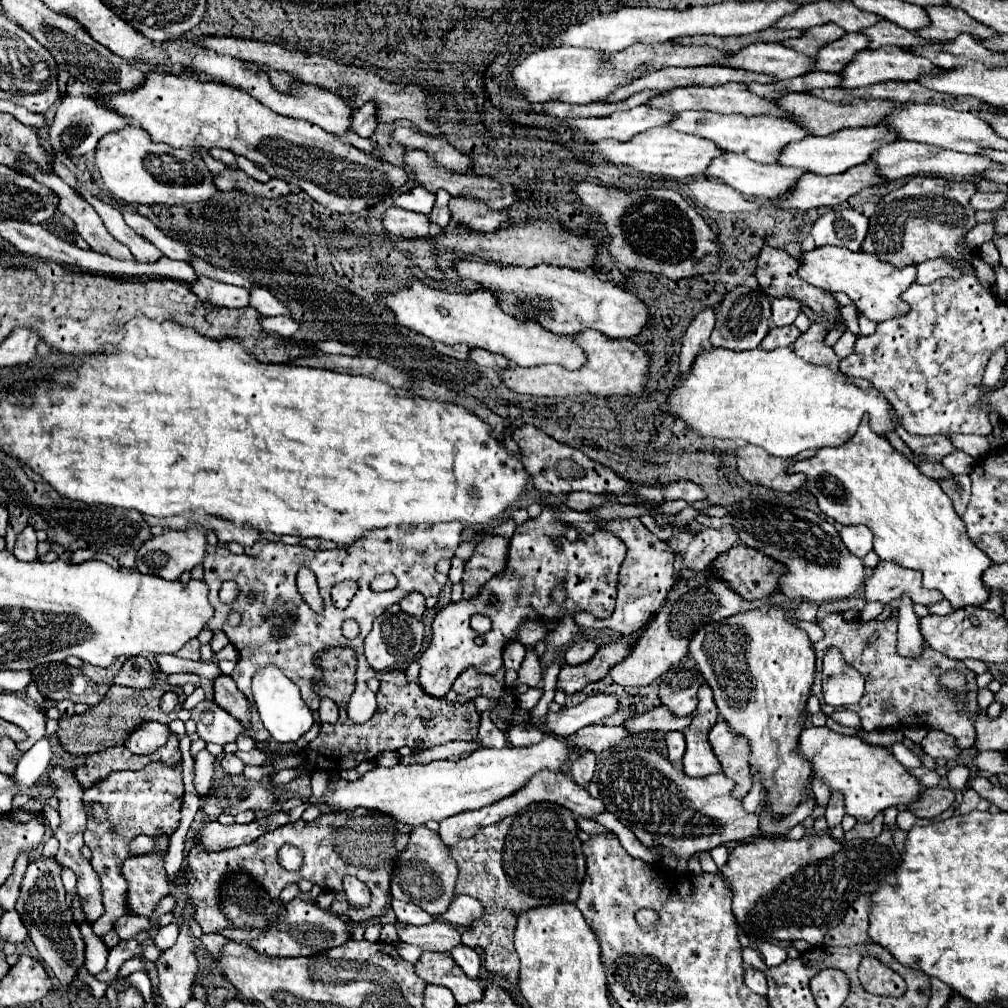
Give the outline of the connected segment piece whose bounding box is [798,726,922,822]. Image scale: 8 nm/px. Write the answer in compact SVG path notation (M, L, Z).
M826 726L804 728L798 740L798 752L812 764L812 780L820 778L830 792L840 792L844 796L846 814L854 816L858 822L870 822L880 810L890 806L910 804L918 800L922 792L916 778L892 756L890 750L870 746L856 736L842 736Z

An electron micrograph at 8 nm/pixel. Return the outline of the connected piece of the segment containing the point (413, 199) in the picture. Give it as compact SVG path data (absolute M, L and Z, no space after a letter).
M414 186L412 190L400 194L394 200L394 206L410 210L410 212L420 212L420 214L428 214L434 206L434 194L424 190L422 186Z

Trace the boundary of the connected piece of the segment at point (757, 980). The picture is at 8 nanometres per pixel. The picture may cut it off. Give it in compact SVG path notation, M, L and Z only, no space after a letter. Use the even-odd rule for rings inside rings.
M748 968L746 974L744 974L744 982L746 982L746 986L748 986L750 990L754 990L756 994L766 996L766 992L768 992L768 984L766 984L766 976L764 976L764 972L758 972L758 970L754 970L754 968Z

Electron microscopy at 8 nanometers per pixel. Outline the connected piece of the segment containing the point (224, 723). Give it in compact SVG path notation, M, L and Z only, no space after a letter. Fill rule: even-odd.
M200 702L196 708L194 708L194 714L192 714L192 720L196 722L196 728L198 728L198 736L204 740L204 742L216 742L220 746L228 744L228 742L236 742L236 736L238 734L246 734L246 730L230 716L226 714L224 710L220 710L220 706L214 706L214 702ZM204 712L212 712L214 720L212 724L204 724L200 720L200 716Z

